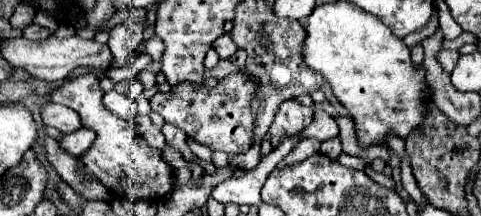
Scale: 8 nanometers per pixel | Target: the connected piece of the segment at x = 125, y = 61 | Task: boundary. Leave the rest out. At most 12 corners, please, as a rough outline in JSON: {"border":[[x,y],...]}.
{"border":[[142,24],[110,30],[114,68],[126,68],[142,44]]}

